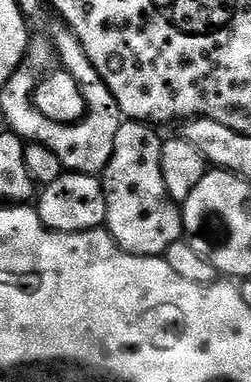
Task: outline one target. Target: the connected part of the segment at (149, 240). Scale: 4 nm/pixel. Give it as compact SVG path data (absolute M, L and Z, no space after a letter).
M125 120L117 128L117 140L113 140L113 156L106 170L102 171L103 191L107 205L105 229L124 250L140 254L143 258L157 258L166 255L171 244L184 237L183 212L180 203L165 186L165 172L161 170L161 148L164 139L154 125L143 120Z

